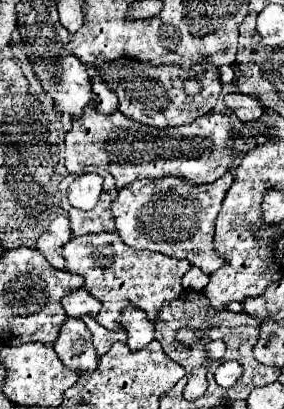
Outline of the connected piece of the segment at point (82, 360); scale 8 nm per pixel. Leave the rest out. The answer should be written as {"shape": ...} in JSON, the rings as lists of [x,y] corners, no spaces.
{"shape":[[[69,318],[59,338],[53,344],[59,360],[65,364],[65,368],[75,372],[93,372],[97,368],[97,352],[91,344],[91,332],[83,324],[81,318]]]}

